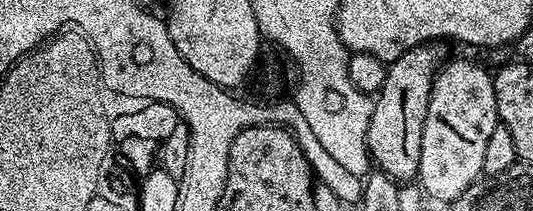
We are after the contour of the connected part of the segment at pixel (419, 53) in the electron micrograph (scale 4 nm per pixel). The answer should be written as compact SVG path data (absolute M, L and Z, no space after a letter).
M441 43L416 45L399 55L399 59L388 62L386 69L389 70L381 81L381 90L375 93L373 114L367 131L368 156L380 172L398 183L409 183L417 177L433 81L446 60L443 46Z

